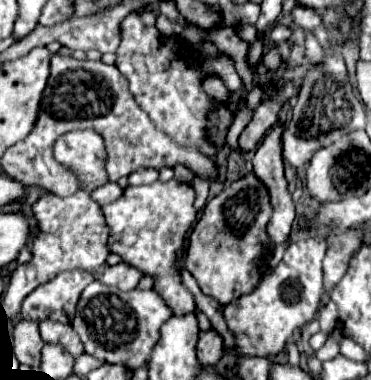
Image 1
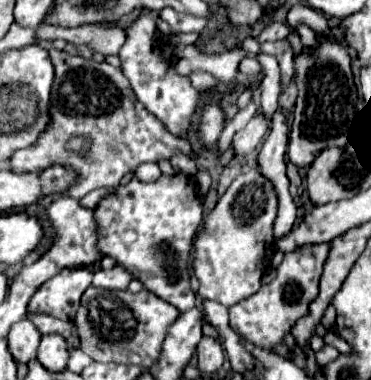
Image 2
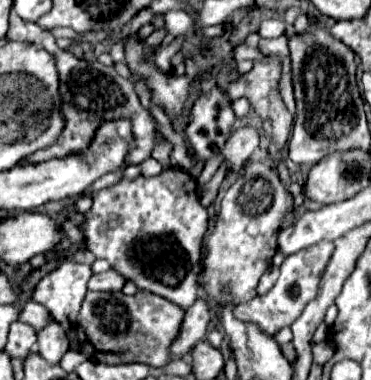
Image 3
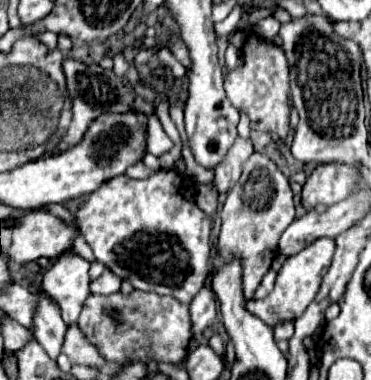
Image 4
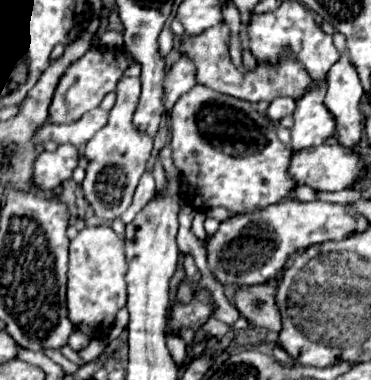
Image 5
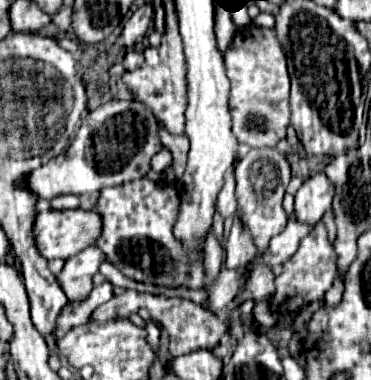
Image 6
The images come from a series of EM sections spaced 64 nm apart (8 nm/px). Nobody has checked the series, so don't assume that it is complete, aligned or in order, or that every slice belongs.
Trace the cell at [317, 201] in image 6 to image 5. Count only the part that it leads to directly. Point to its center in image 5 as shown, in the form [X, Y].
[50, 167]

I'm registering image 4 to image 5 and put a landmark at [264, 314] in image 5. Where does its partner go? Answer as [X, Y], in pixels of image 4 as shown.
[88, 80]

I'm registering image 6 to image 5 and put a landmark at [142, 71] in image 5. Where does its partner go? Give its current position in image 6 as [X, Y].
[248, 300]

